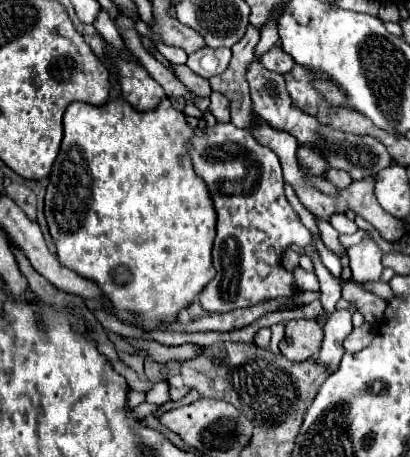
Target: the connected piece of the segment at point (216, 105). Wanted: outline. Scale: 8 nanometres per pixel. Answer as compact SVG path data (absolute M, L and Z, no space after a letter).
M212 93L210 95L210 113L216 117L216 121L230 121L230 103L226 97L222 97L220 93Z

